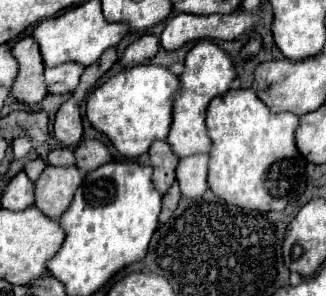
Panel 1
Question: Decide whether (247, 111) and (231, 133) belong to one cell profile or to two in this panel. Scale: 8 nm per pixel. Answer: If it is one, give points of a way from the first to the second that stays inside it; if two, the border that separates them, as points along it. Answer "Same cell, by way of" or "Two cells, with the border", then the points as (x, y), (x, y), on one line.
Same cell, by way of (246, 127)

